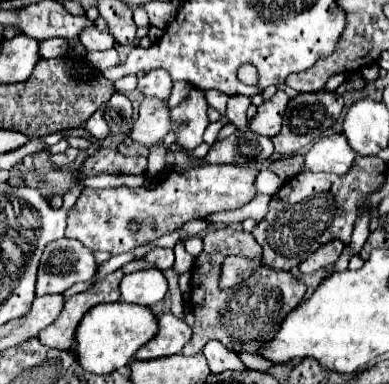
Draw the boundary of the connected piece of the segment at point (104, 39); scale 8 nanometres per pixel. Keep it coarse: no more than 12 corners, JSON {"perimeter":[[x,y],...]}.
{"perimeter":[[94,26],[82,30],[86,50],[110,50],[114,38]]}

